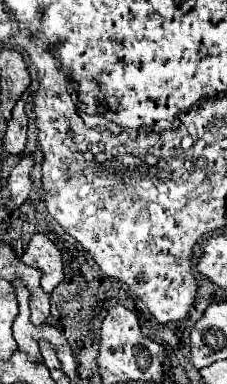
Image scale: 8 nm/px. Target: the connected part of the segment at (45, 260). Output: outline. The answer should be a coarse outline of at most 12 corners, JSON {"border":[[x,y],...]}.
{"border":[[34,235],[22,257],[42,269],[50,293],[64,279],[62,253],[46,235]]}

